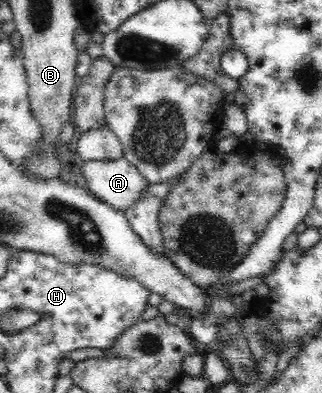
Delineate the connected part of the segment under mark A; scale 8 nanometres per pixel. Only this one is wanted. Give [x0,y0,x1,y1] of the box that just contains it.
[80,157,149,211]

